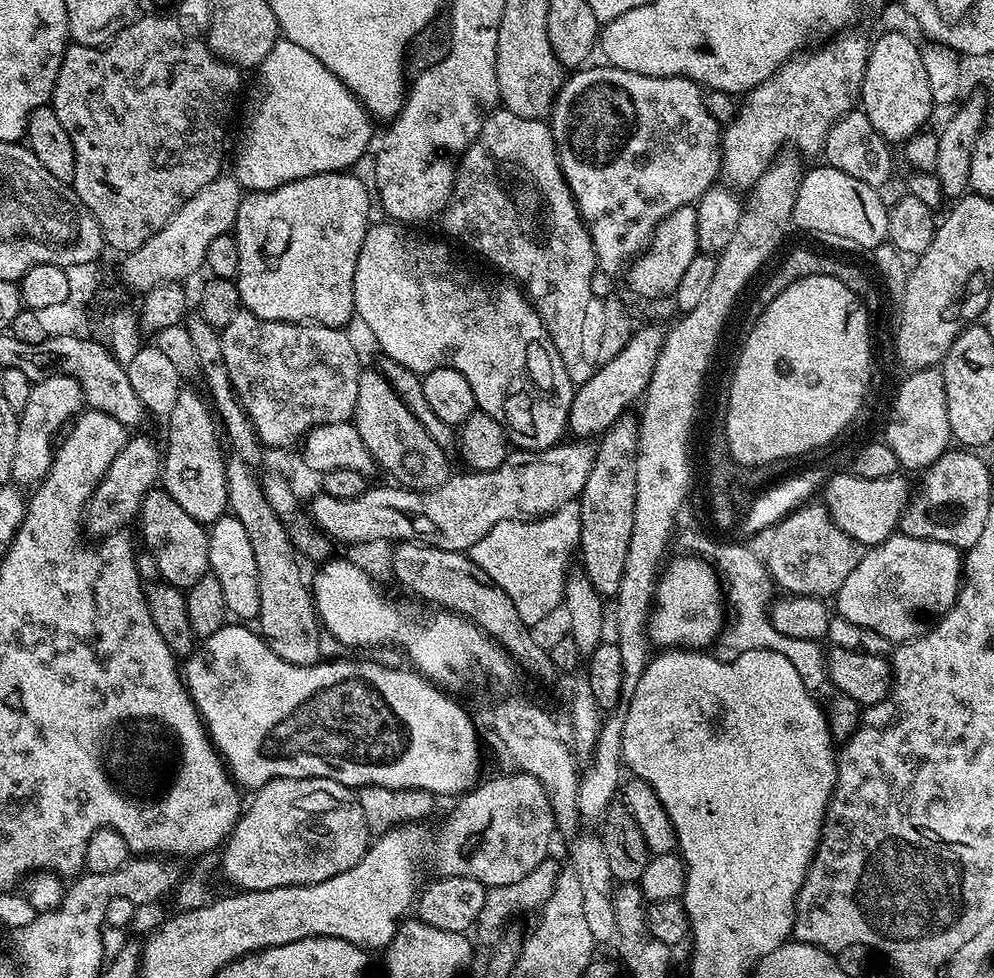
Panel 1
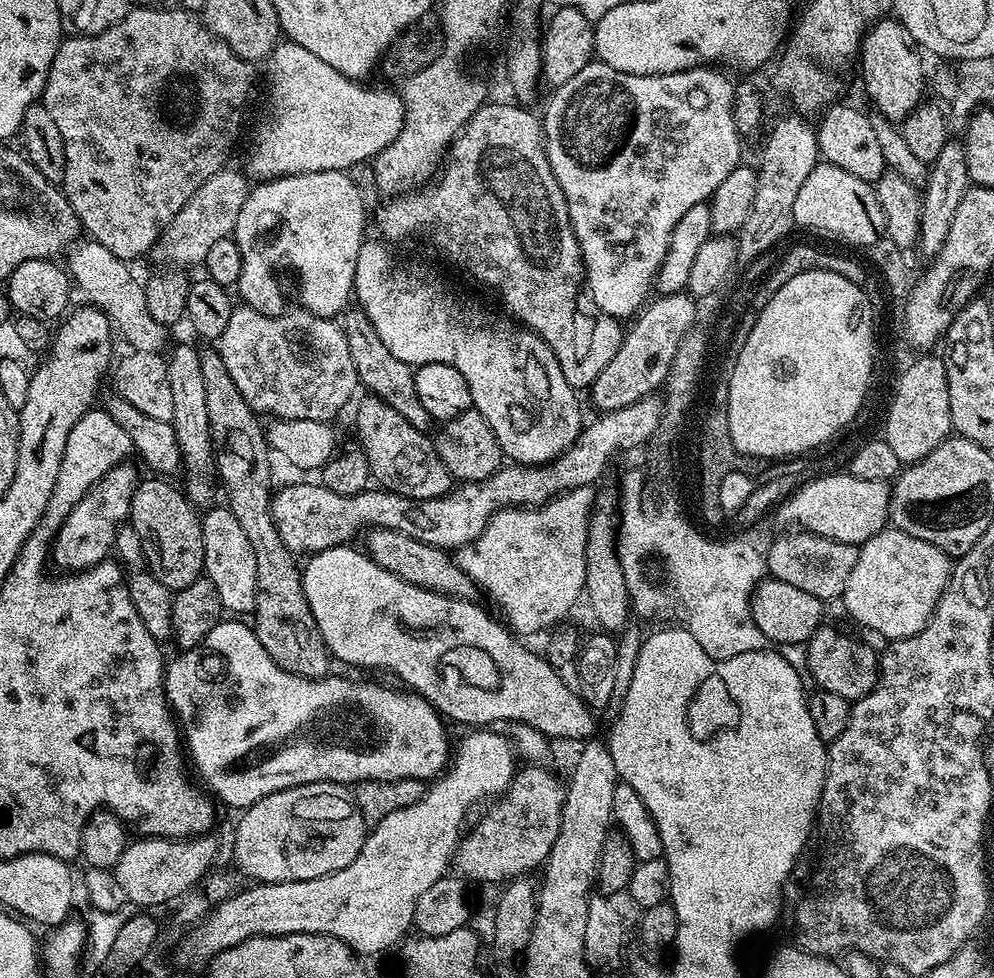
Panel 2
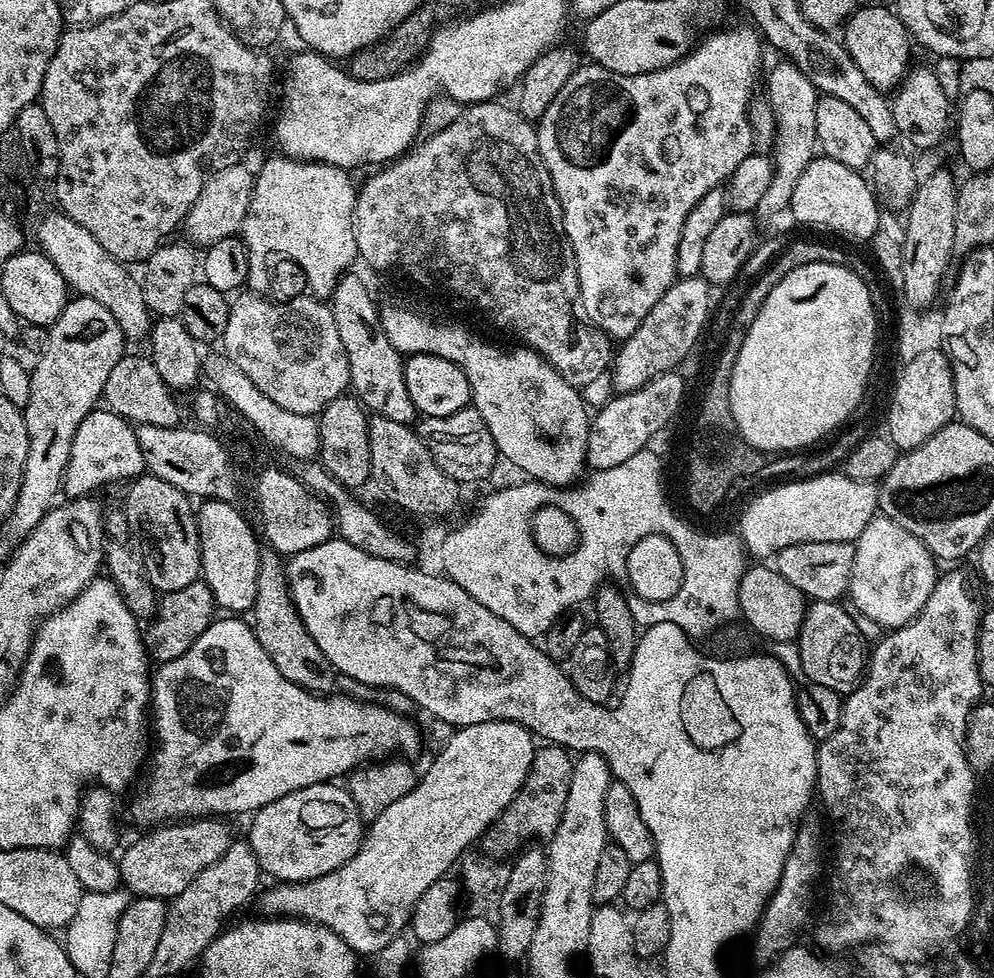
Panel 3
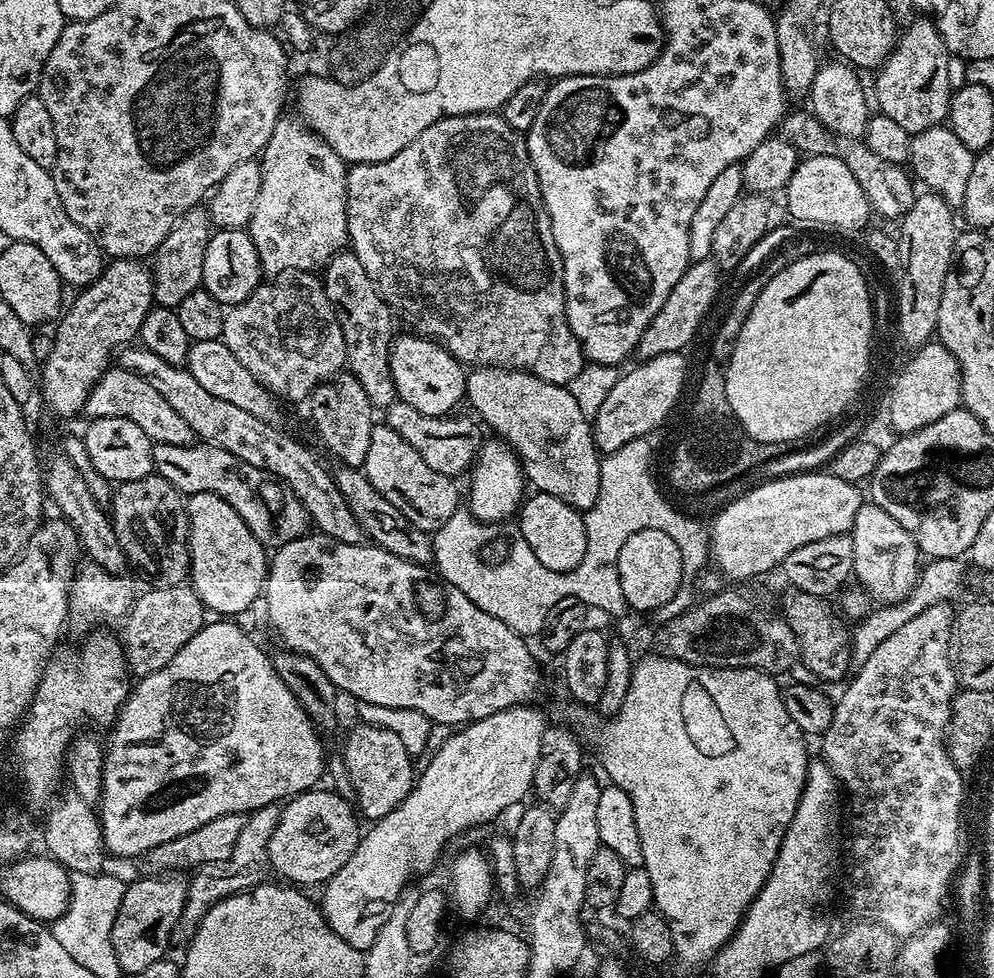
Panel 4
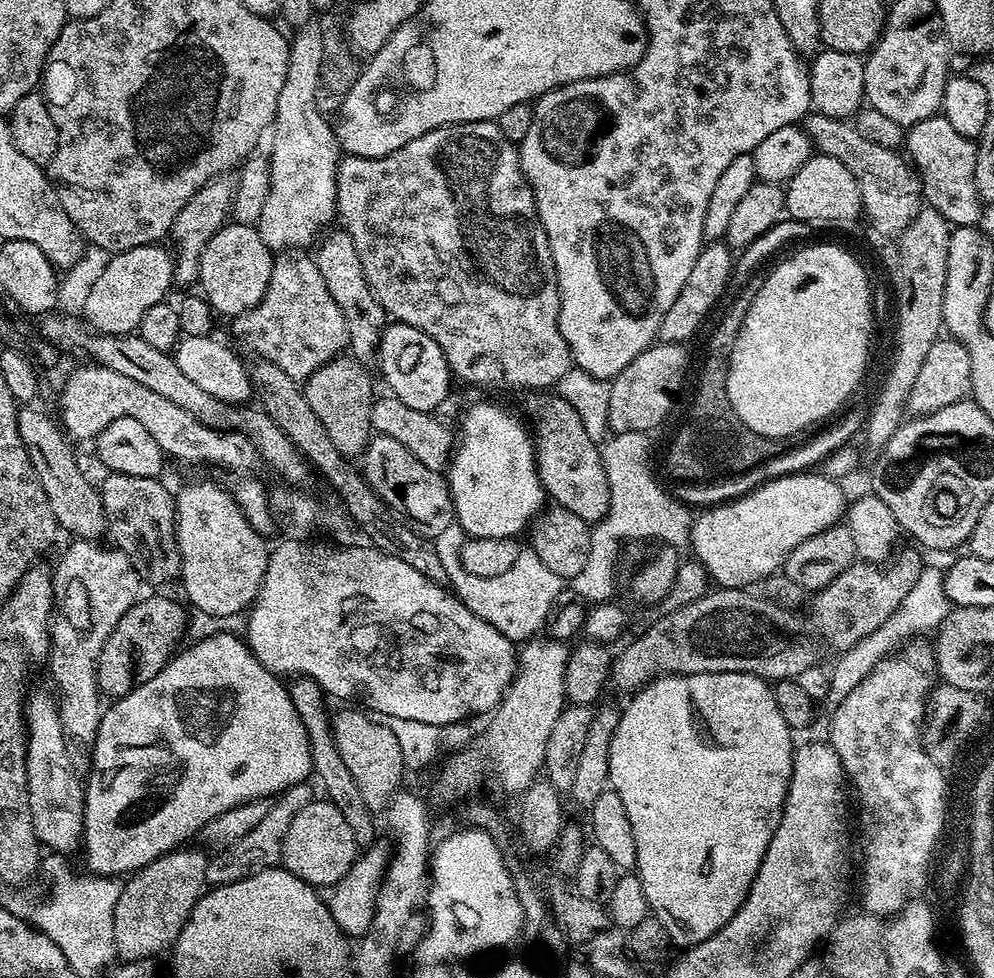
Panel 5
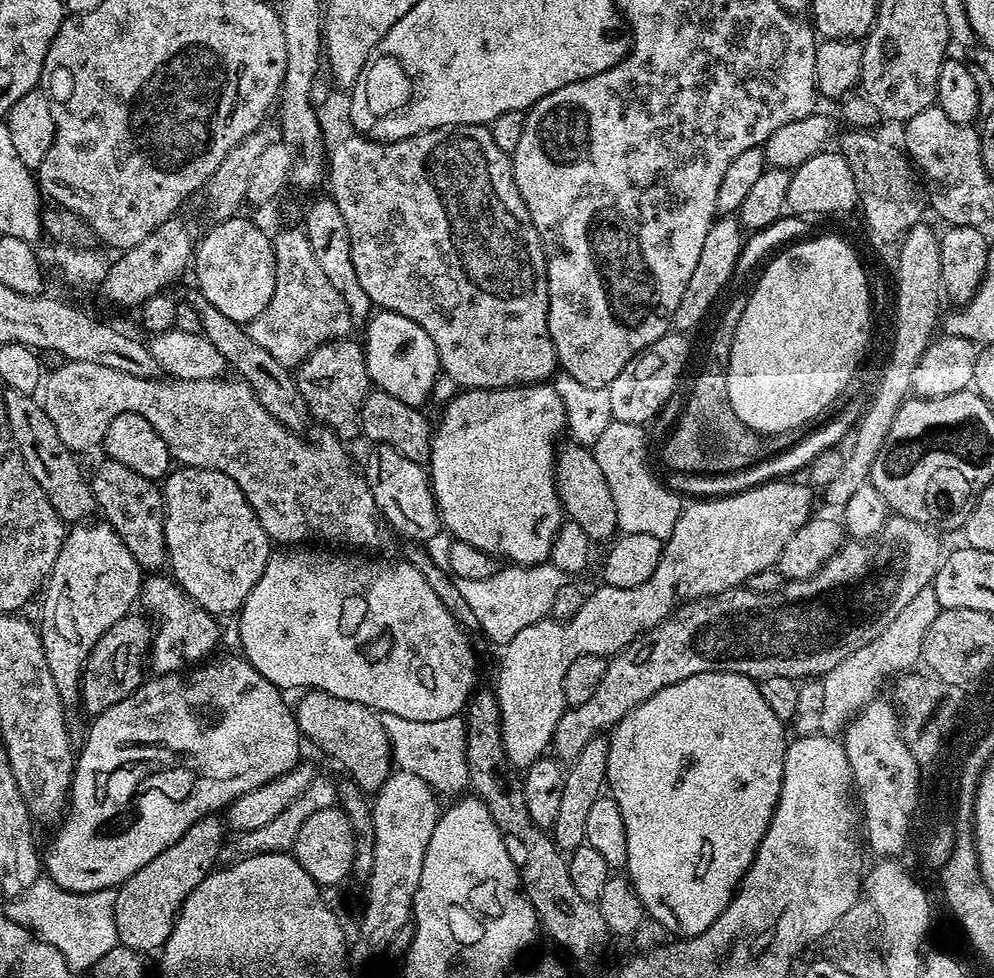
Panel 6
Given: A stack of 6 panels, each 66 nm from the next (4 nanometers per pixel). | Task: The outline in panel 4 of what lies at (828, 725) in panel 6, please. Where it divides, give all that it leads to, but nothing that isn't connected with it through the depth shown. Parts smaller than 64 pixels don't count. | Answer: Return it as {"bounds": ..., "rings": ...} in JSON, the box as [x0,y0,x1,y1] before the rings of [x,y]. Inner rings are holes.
{"bounds":[852,556,970,664],"rings":[[[955,556],[948,559],[931,559],[922,567],[918,582],[914,590],[901,603],[883,605],[877,607],[872,614],[867,613],[857,628],[853,629],[852,656],[855,663],[861,664],[870,658],[878,646],[890,638],[896,630],[902,627],[911,618],[917,617],[932,605],[951,603],[964,604],[969,601],[970,596],[966,592],[964,578],[970,569],[969,561],[965,557]]]}

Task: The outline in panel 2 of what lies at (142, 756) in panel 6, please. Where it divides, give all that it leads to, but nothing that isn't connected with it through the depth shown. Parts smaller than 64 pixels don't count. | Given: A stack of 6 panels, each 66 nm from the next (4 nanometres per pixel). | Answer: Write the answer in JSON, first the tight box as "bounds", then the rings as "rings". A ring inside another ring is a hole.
{"bounds":[164,620,450,810],"rings":[[[221,620],[214,626],[214,630],[210,630],[210,634],[206,634],[206,638],[200,645],[196,648],[185,648],[176,655],[180,656],[174,657],[173,660],[171,657],[164,670],[164,692],[168,695],[169,705],[182,729],[182,740],[186,745],[186,752],[190,757],[190,764],[195,775],[203,781],[207,791],[221,805],[223,805],[222,803],[229,804],[232,808],[243,810],[278,790],[286,790],[314,782],[326,782],[327,780],[332,784],[345,786],[355,785],[362,780],[422,780],[431,782],[450,763],[450,744],[448,748],[448,732],[444,729],[445,721],[440,713],[432,707],[432,704],[426,702],[422,696],[416,695],[411,690],[395,692],[392,688],[383,688],[382,685],[371,684],[368,680],[347,680],[346,677],[335,676],[335,674],[326,675],[320,680],[311,680],[305,676],[282,670],[282,666],[278,666],[274,662],[274,658],[270,658],[270,654],[266,654],[262,642],[258,642],[253,629],[249,625],[247,628],[240,620]]]}

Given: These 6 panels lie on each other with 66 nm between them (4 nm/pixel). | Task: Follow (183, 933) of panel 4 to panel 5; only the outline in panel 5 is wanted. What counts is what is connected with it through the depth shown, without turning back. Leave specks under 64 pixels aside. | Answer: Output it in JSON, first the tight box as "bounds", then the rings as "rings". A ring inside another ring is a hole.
{"bounds":[204,783,314,886],"rings":[[[307,783],[295,784],[275,797],[269,805],[266,818],[262,818],[262,822],[258,822],[258,826],[254,826],[254,830],[250,830],[250,834],[242,834],[242,838],[238,838],[238,842],[217,851],[209,859],[208,869],[204,875],[205,881],[212,886],[229,884],[246,878],[251,872],[261,872],[264,868],[279,865],[281,863],[280,850],[288,833],[290,822],[294,822],[296,815],[314,799],[314,793],[308,787]]]}

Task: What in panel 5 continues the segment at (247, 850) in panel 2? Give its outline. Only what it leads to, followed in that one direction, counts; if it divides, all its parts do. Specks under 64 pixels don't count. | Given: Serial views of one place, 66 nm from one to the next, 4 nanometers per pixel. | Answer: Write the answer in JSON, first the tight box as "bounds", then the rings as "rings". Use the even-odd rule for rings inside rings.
{"bounds":[280,799,354,886],"rings":[[[313,799],[311,804],[296,815],[294,822],[290,822],[280,850],[280,859],[287,872],[293,872],[307,884],[334,886],[350,870],[354,859],[350,825],[327,799]]]}

